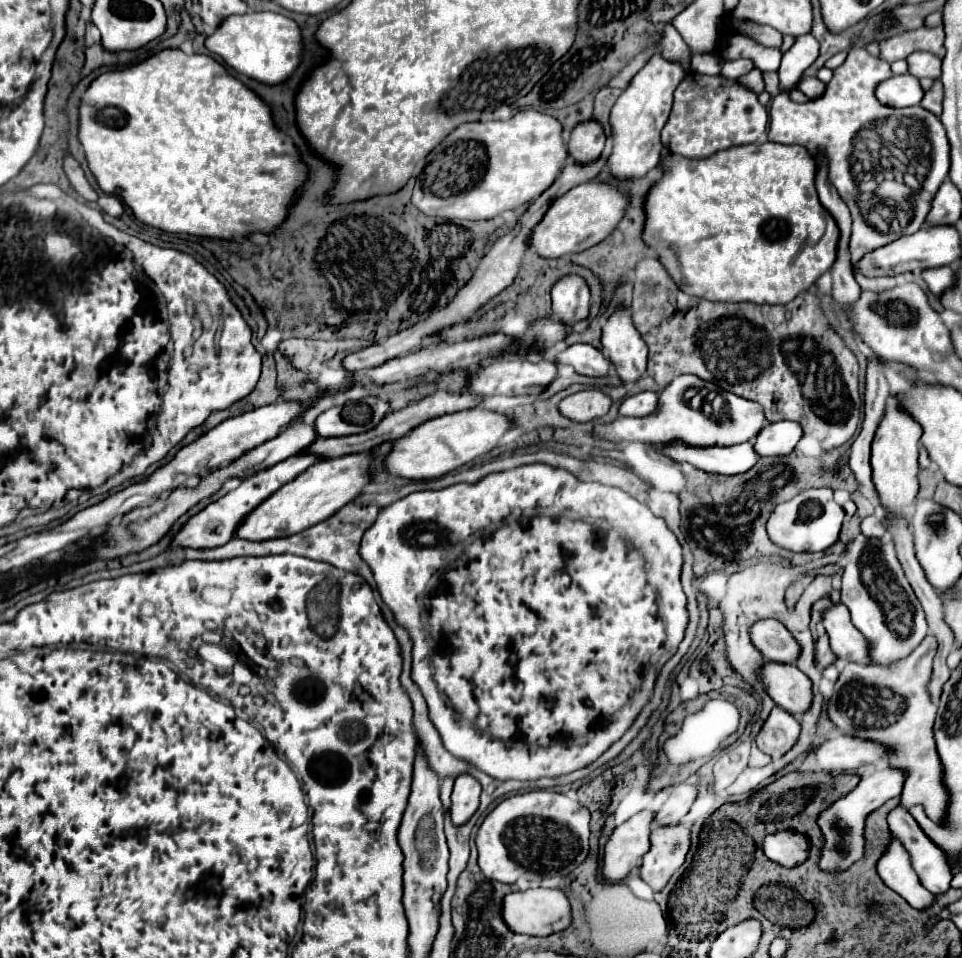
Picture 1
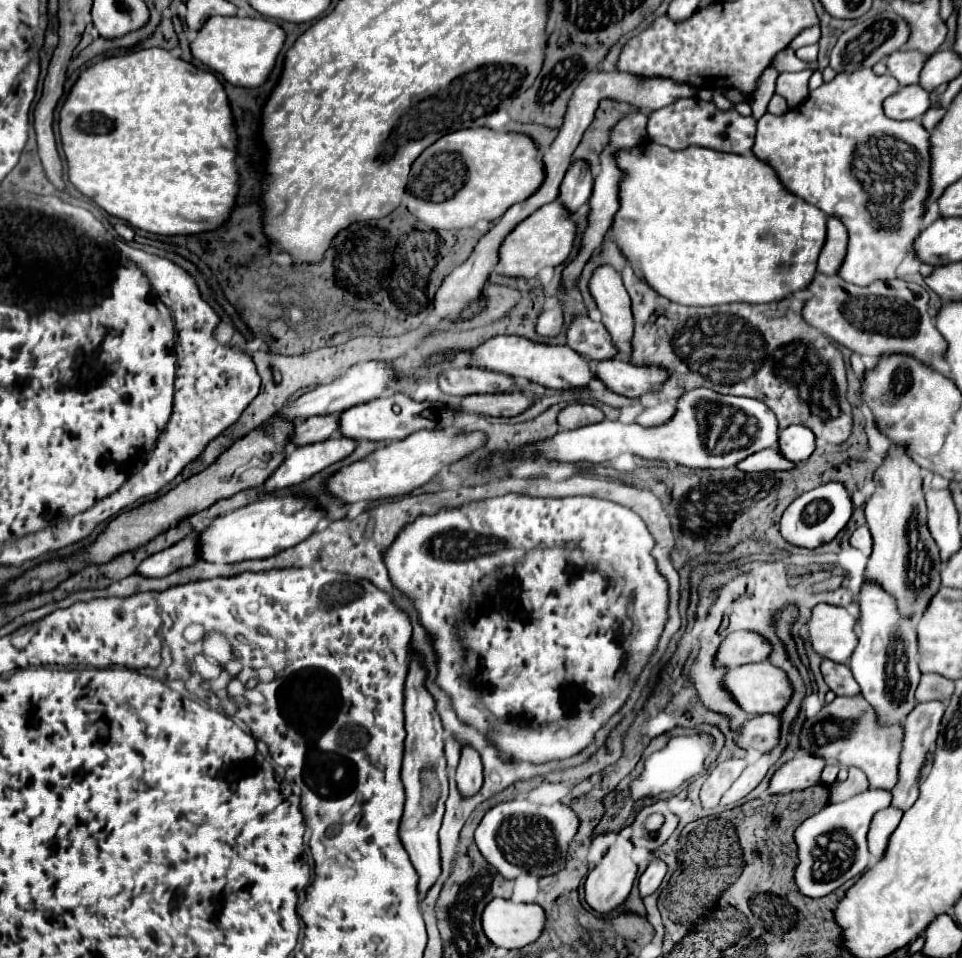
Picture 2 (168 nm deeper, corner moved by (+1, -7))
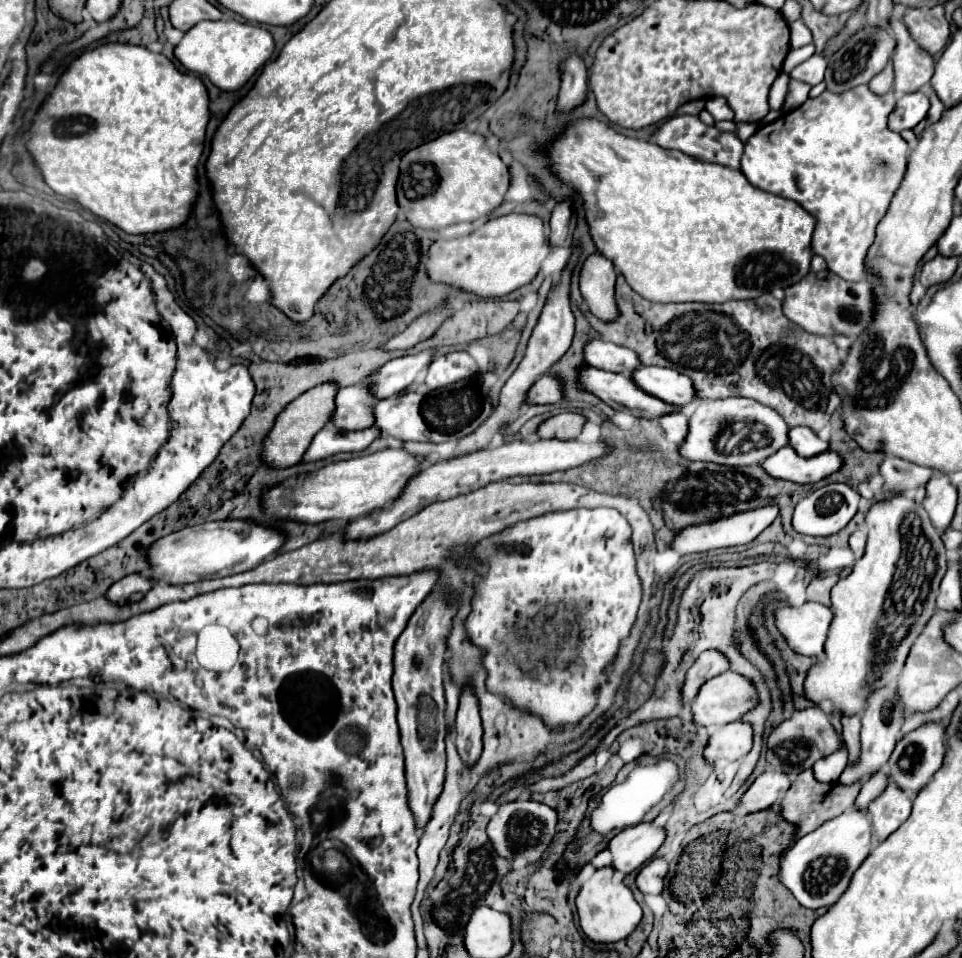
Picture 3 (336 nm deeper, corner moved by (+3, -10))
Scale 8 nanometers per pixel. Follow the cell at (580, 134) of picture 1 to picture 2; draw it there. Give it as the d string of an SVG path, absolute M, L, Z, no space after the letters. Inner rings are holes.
M573 161L561 183L559 201L571 215L575 215L577 209L589 201L591 189L593 189L593 179L589 165L585 161Z

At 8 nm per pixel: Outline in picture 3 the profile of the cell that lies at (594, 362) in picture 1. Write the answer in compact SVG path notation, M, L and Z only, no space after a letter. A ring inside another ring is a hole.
M639 366L631 374L631 378L637 384L637 388L667 404L685 404L695 400L695 390L691 380L673 368Z

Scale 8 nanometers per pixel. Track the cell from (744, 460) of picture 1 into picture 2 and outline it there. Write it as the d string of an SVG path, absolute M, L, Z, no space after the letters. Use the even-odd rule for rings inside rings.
M763 449L751 457L747 457L745 461L741 461L737 465L741 471L781 471L781 469L793 469L795 463L793 461L785 461L785 457L781 455L779 449Z

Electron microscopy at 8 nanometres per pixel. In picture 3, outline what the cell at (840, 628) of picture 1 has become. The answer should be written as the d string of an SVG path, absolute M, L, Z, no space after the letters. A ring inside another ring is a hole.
M805 602L799 608L781 608L775 614L777 628L791 650L803 656L823 658L825 640L833 622L833 610L819 602Z

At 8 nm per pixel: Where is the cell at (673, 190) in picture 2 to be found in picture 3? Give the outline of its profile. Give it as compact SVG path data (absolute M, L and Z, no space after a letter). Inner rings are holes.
M581 120L575 126L571 126L565 132L565 136L553 144L551 160L555 162L557 174L567 184L575 186L583 194L585 208L587 208L587 222L589 222L591 236L597 244L597 248L603 252L605 258L609 258L615 266L619 266L619 272L625 276L629 286L647 300L653 300L653 302L703 302L703 304L721 304L721 302L729 302L729 300L751 300L751 298L757 298L757 296L763 296L765 292L769 292L771 286L789 288L809 274L809 264L813 258L811 240L813 240L813 232L815 232L815 218L809 212L805 212L795 200L787 200L777 194L769 194L769 192L763 192L761 188L755 188L741 170L733 170L733 168L727 168L721 164L701 162L685 152L665 150L653 142L617 134L613 128L609 128L607 124L603 124L599 120Z

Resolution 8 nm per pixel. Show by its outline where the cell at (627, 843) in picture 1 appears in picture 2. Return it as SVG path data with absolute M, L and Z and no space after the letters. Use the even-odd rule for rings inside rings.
M621 837L617 841L617 845L613 845L605 857L601 859L601 865L597 865L595 869L589 871L587 881L585 881L585 903L601 913L601 915L611 915L615 911L621 909L621 905L625 903L625 899L631 893L631 887L635 883L637 877L637 865L631 859L631 851L633 851L633 843L627 837Z

